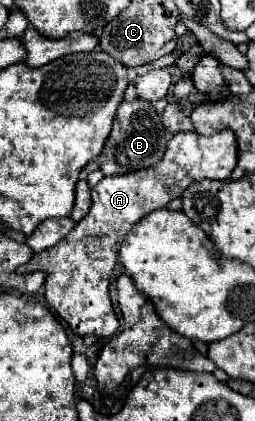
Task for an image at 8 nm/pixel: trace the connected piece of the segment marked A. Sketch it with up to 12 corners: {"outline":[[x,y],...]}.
{"outline":[[232,131],[176,133],[154,167],[104,177],[90,213],[16,273],[78,337],[112,337],[126,233],[202,179],[228,181]]}

